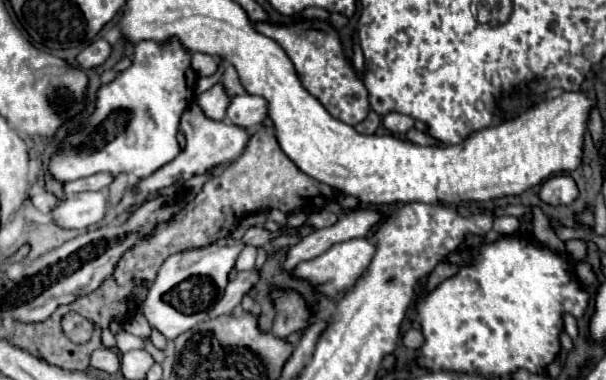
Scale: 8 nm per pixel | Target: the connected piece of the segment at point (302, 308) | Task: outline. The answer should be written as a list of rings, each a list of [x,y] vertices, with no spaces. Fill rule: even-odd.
[[[275,291],[273,301],[277,307],[273,333],[277,337],[289,337],[291,333],[305,329],[311,309],[307,309],[307,303],[295,291]]]

